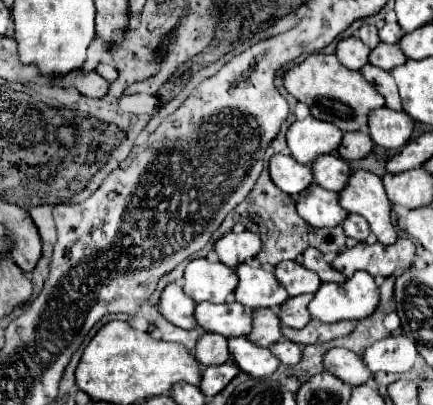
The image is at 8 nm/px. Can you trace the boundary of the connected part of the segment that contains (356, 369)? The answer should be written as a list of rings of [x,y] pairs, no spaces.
[[[338,347],[326,351],[324,371],[336,375],[338,379],[344,379],[344,383],[348,385],[362,385],[368,379],[372,379],[372,373],[356,353]]]

